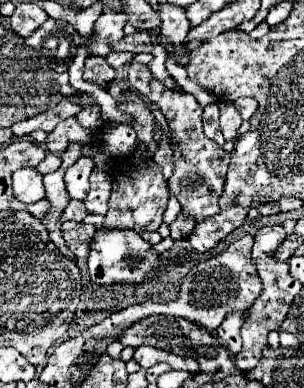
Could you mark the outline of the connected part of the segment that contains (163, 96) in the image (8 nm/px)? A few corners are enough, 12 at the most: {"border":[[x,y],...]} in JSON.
{"border":[[131,64],[127,80],[173,130],[167,184],[197,222],[219,212],[229,154],[203,108]]}

